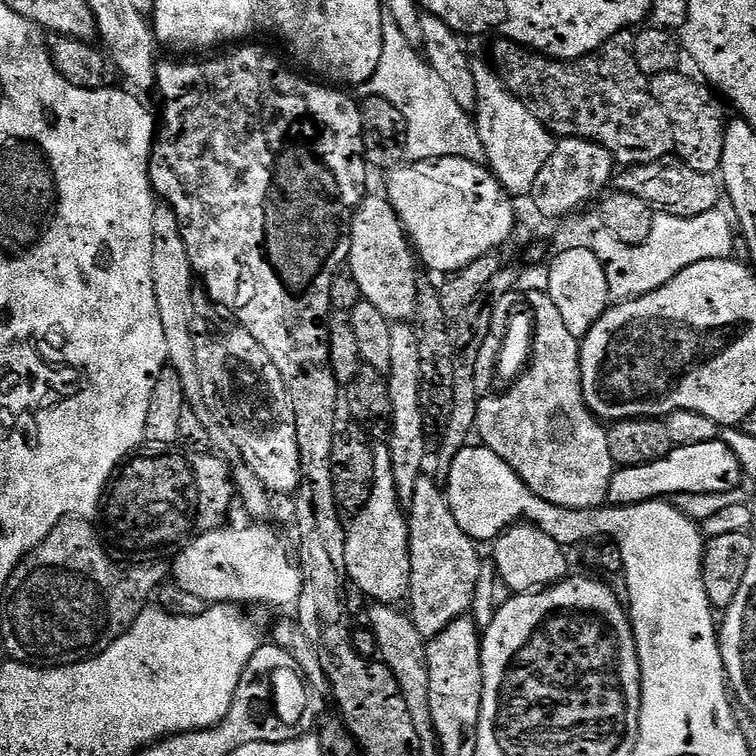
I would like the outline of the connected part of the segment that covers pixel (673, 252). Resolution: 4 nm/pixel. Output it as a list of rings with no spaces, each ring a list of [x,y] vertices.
[[[724,210],[697,216],[660,214],[657,215],[651,232],[647,233],[639,242],[628,243],[615,238],[609,239],[609,241],[605,248],[599,249],[599,253],[608,269],[608,284],[613,290],[615,299],[620,302],[645,296],[666,286],[666,282],[670,282],[682,270],[686,270],[686,266],[694,266],[703,260],[726,260],[733,255],[732,236],[728,233],[728,216]]]

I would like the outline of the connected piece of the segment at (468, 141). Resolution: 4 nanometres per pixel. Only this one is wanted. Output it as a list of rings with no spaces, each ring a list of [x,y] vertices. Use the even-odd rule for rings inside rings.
[[[411,47],[404,49],[396,48],[385,55],[384,60],[378,66],[378,70],[366,85],[368,96],[384,96],[402,110],[404,121],[408,123],[408,143],[406,145],[406,156],[409,161],[418,160],[441,160],[442,158],[466,158],[477,162],[485,159],[482,138],[474,123],[473,117],[467,111],[456,112],[456,104],[440,104],[444,100],[444,88],[440,88],[440,74],[434,74],[431,67],[425,66],[419,72],[416,69],[416,56],[411,52]]]

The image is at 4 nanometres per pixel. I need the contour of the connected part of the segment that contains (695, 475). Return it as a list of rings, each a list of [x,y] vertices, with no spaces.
[[[721,438],[673,447],[666,458],[658,458],[645,464],[629,464],[617,467],[612,479],[611,495],[618,498],[621,505],[642,506],[648,500],[663,500],[684,494],[718,494],[734,491],[741,487],[740,479],[746,471],[738,457]]]

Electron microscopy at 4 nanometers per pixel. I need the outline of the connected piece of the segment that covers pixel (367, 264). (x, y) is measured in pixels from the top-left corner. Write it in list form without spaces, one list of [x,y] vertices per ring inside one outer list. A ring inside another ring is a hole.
[[[372,196],[360,204],[352,217],[350,275],[360,287],[361,297],[392,322],[406,322],[406,314],[417,315],[421,285],[416,282],[416,260],[410,237],[391,200]]]

